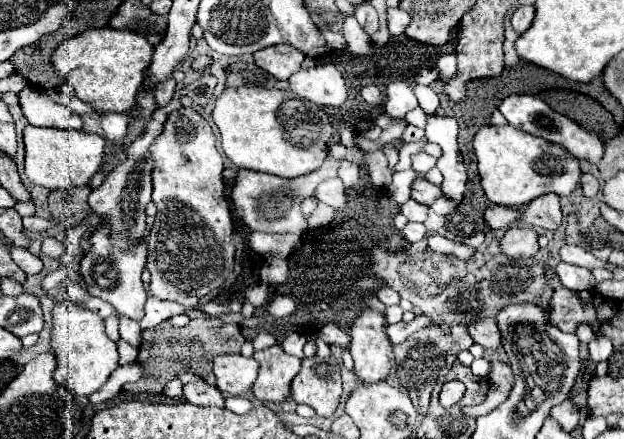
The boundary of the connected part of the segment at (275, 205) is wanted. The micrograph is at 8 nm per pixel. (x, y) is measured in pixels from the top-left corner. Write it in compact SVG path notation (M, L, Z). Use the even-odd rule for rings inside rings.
M326 158L320 168L316 168L310 174L298 176L298 178L280 178L274 174L254 172L254 170L238 170L236 184L232 188L232 210L234 214L254 232L290 232L290 234L304 234L308 224L302 216L300 204L304 198L314 196L320 182L334 178L338 174L340 160Z

